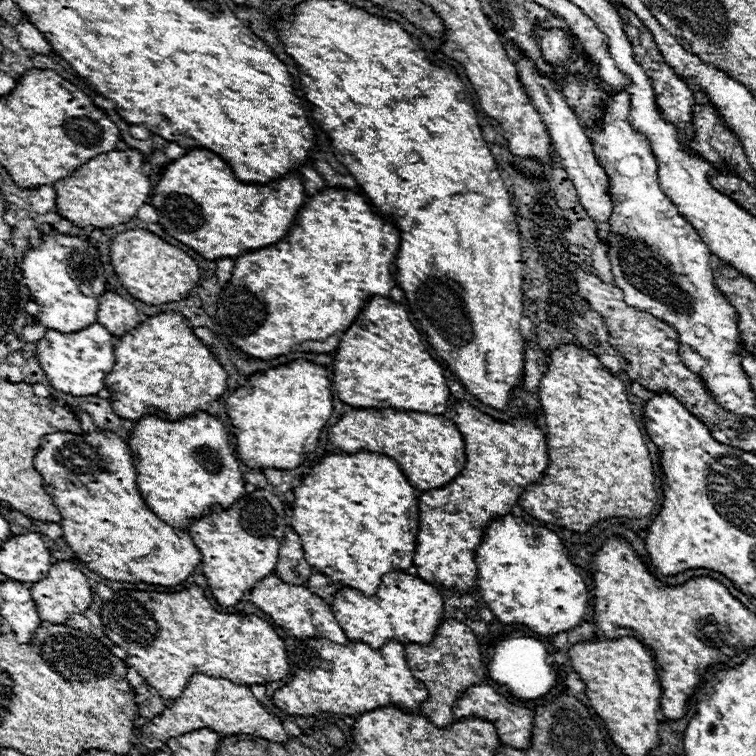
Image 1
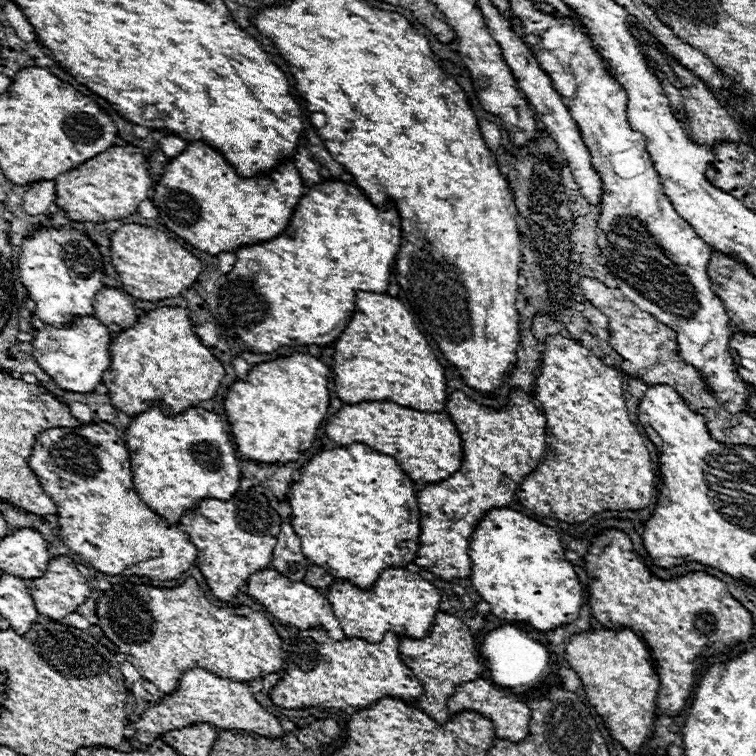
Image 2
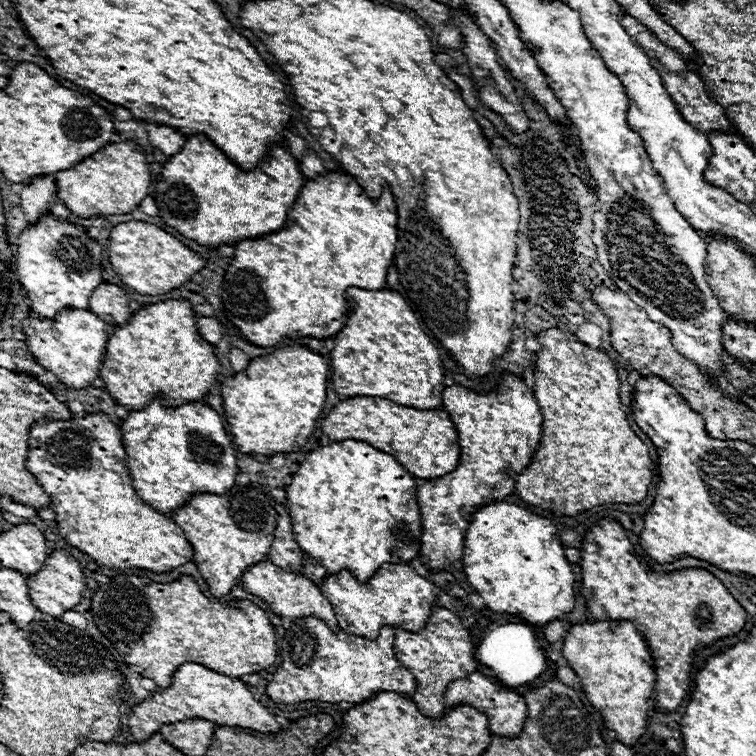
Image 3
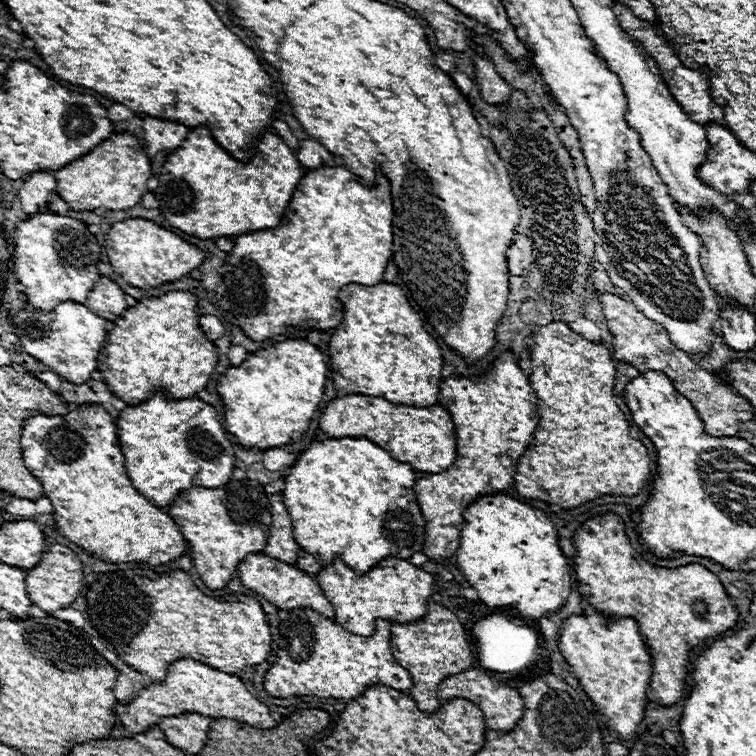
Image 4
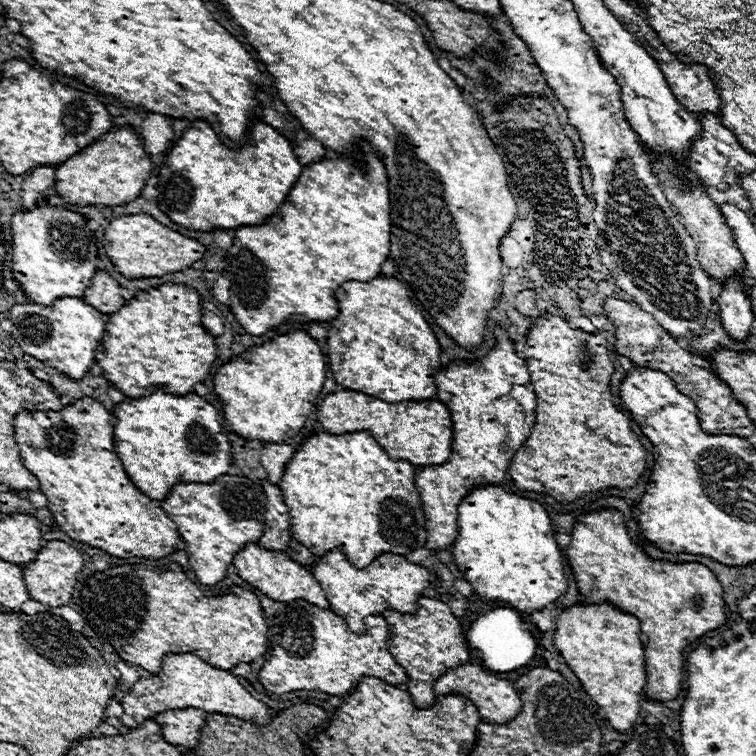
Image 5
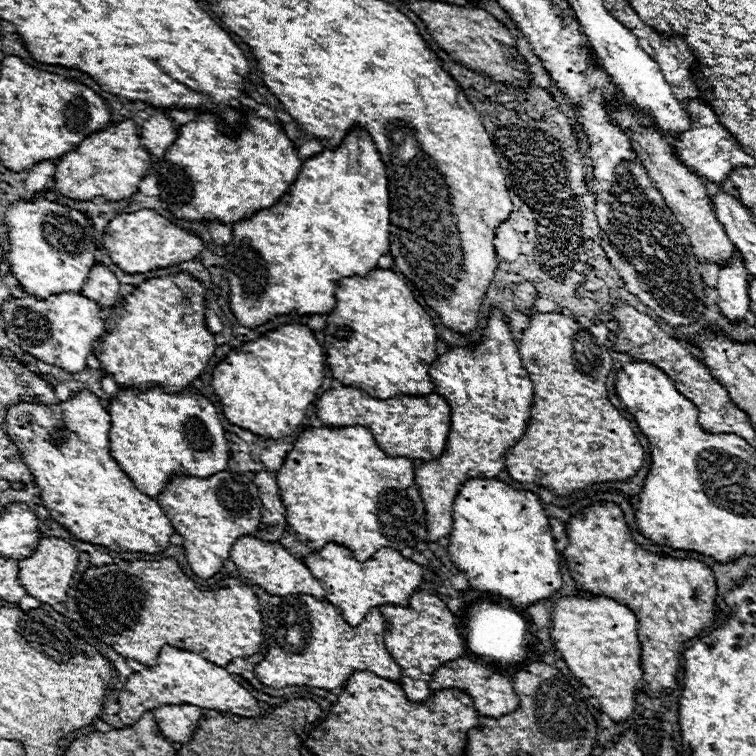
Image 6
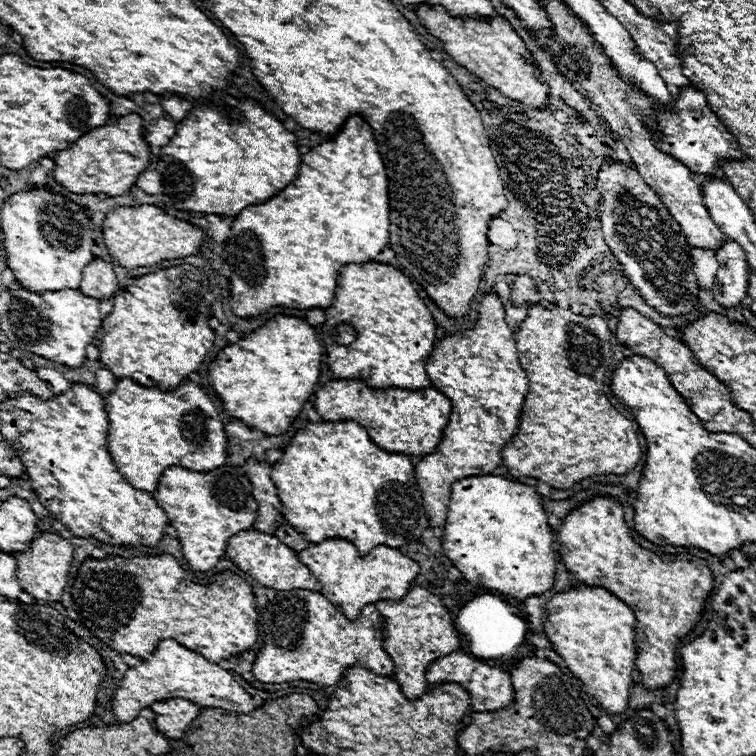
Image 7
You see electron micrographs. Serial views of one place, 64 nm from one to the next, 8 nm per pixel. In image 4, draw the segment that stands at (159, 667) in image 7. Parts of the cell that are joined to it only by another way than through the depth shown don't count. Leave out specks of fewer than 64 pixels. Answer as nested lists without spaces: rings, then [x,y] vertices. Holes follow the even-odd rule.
[[[176,660],[168,666],[166,678],[162,682],[152,682],[150,686],[144,686],[128,704],[126,714],[122,716],[122,724],[128,732],[140,734],[148,726],[158,724],[164,716],[178,716],[184,712],[198,712],[210,718],[232,718],[238,722],[244,722],[248,726],[256,728],[272,728],[276,722],[270,716],[268,706],[258,702],[246,686],[240,682],[238,676],[220,672],[216,668],[210,668],[198,660]]]

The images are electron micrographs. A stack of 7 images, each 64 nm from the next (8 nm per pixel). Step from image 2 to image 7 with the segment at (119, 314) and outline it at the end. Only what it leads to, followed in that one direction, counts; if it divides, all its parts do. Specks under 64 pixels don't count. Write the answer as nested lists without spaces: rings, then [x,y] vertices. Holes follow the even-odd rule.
[[[94,258],[84,274],[82,274],[82,284],[80,284],[80,290],[86,294],[86,296],[92,296],[92,298],[110,298],[114,296],[114,292],[118,290],[118,282],[116,282],[116,276],[114,276],[114,270],[112,270],[112,264],[100,260],[100,258]]]

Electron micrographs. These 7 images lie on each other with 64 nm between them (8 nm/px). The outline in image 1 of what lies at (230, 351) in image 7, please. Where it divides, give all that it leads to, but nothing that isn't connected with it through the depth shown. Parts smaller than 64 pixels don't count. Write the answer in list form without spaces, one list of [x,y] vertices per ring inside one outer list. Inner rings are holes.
[[[298,358],[288,364],[256,372],[226,400],[226,414],[236,436],[236,452],[250,468],[292,470],[306,450],[316,448],[320,430],[332,416],[332,392],[326,368]]]

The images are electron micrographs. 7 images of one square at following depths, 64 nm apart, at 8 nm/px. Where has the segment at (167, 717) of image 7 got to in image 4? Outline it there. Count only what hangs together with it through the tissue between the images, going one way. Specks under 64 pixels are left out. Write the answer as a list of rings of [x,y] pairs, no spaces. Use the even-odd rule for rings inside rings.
[[[180,714],[180,718],[162,718],[162,722],[158,722],[166,742],[174,744],[186,754],[198,754],[202,750],[210,724],[212,718],[198,714]]]

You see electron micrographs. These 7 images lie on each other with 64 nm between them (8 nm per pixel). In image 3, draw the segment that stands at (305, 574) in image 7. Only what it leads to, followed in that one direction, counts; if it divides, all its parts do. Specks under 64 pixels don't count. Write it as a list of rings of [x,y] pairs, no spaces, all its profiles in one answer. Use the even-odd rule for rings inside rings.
[[[262,560],[262,562],[254,564],[254,566],[248,566],[248,570],[244,570],[240,580],[244,584],[244,590],[248,590],[248,592],[256,594],[258,598],[262,598],[280,616],[300,618],[300,616],[310,616],[312,614],[312,616],[324,620],[330,628],[334,628],[334,630],[338,628],[332,604],[324,598],[320,588],[312,580],[308,580],[306,576],[286,572],[286,570],[278,568],[278,566],[274,566],[270,560]]]

